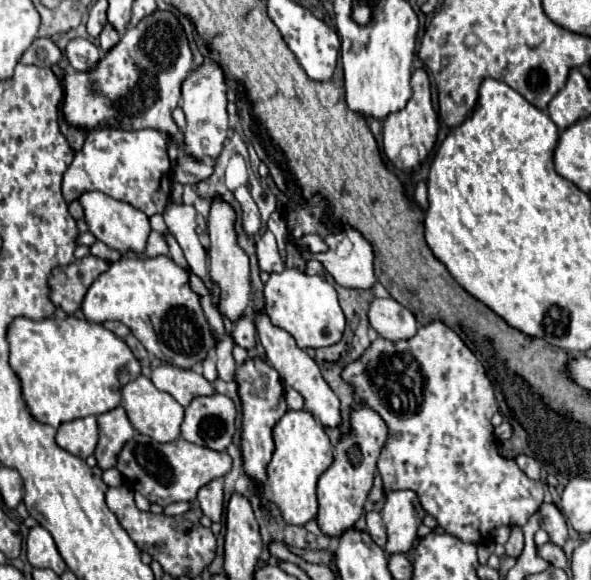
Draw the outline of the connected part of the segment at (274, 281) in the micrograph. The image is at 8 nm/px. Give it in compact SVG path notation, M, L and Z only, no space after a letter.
M285 268L281 274L271 274L263 288L265 298L265 314L269 320L287 330L299 348L323 348L341 340L345 328L345 316L335 288L321 276L309 276L305 272L297 272L293 268Z

